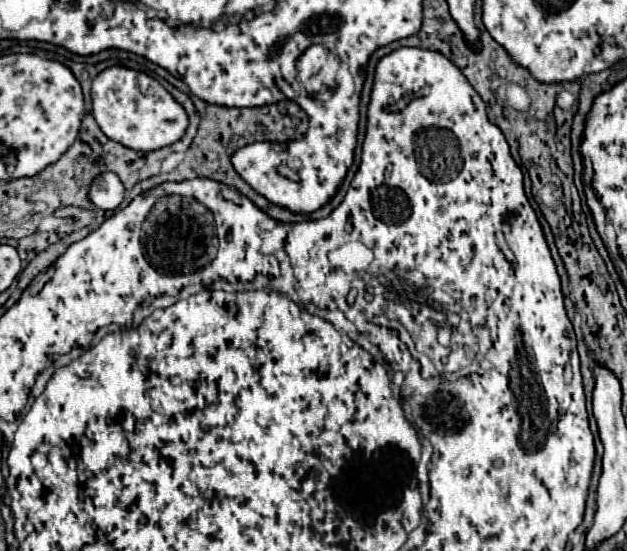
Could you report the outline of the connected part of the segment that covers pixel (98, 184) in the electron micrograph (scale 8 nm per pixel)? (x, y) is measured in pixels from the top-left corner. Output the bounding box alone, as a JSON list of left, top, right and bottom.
[89,173,125,211]

